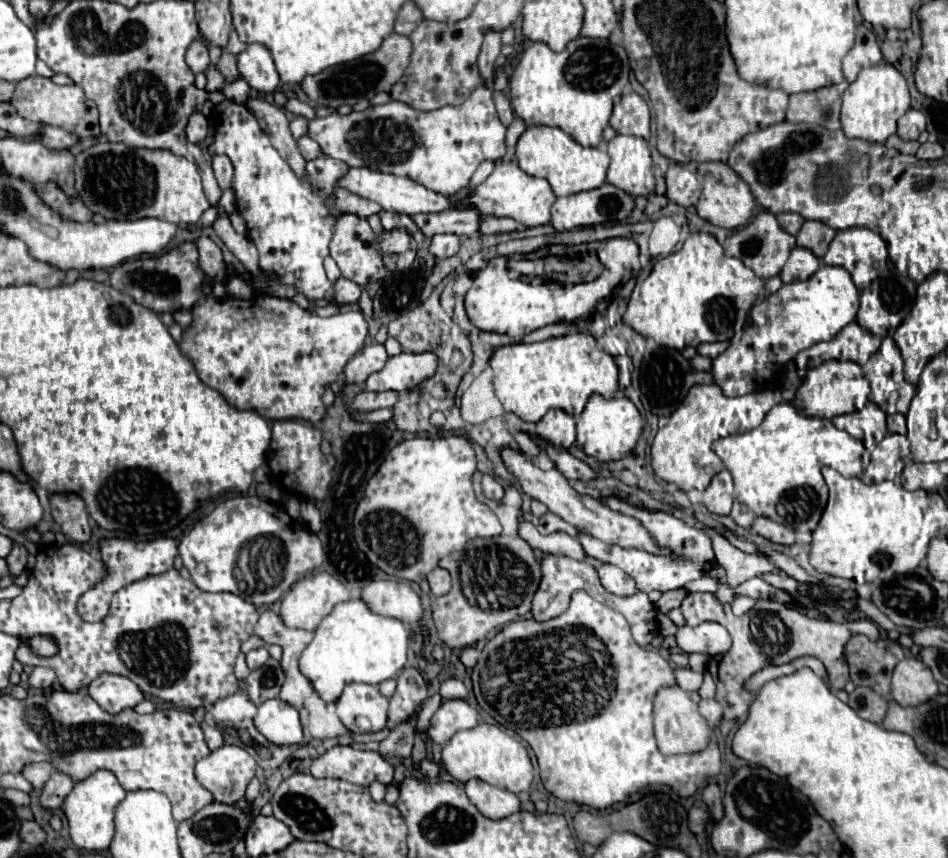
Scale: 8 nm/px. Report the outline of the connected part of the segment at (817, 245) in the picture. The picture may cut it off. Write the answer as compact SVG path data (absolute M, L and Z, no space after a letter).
M804 221L800 233L796 235L796 247L810 249L818 259L822 259L834 235L836 231L820 221Z

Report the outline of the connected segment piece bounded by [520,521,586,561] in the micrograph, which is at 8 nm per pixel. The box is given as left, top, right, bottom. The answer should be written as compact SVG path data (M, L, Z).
M522 521L520 523L520 537L526 539L530 543L530 547L534 551L540 551L540 553L552 553L552 555L566 555L566 557L572 557L572 559L578 559L582 561L586 555L582 551L582 545L572 539L570 535L566 533L552 533L552 535L540 535L538 529L528 523L528 521Z

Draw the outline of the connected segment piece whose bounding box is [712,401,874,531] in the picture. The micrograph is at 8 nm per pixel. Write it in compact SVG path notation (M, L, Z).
M786 401L772 407L760 427L740 433L740 435L730 435L730 437L718 439L712 443L712 449L722 459L724 467L732 473L736 501L744 503L756 515L764 515L780 525L792 527L794 531L814 531L820 521L820 515L826 507L828 487L826 487L826 481L824 481L820 469L824 465L830 465L832 469L840 471L844 477L859 477L860 473L863 473L868 467L874 450L868 451L866 447L864 450L864 431L862 431L862 439L856 439L856 437L848 435L846 431L836 429L830 419L806 417L806 415L798 413L798 409Z

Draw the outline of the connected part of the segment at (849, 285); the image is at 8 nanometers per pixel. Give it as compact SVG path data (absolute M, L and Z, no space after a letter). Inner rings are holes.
M822 265L810 279L796 281L782 285L776 293L768 295L762 303L754 305L750 309L748 321L742 331L736 333L730 340L730 345L724 353L720 353L716 359L712 359L712 377L714 383L720 385L724 395L738 397L748 395L758 389L776 387L776 383L782 379L784 367L788 361L796 359L796 355L820 341L830 341L838 335L840 329L844 329L848 323L856 319L856 311L860 309L860 293L856 285L852 283L852 277L844 267L830 267Z

